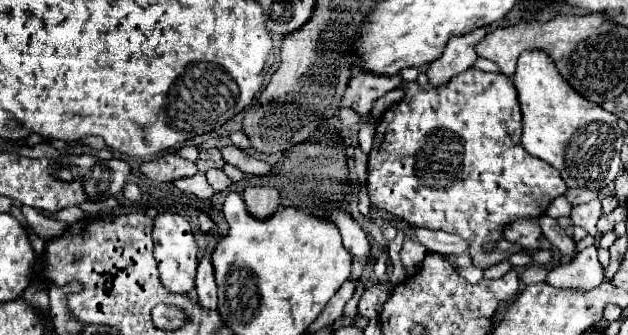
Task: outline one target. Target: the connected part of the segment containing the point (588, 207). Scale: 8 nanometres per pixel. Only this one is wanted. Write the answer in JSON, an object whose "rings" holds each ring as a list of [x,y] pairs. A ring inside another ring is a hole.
{"rings":[[[591,200],[587,204],[573,206],[573,210],[571,210],[573,226],[585,228],[595,238],[599,236],[599,232],[597,232],[597,220],[599,220],[599,216],[601,216],[601,202],[599,200]]]}

